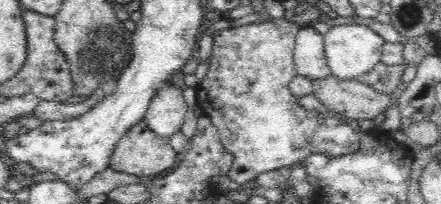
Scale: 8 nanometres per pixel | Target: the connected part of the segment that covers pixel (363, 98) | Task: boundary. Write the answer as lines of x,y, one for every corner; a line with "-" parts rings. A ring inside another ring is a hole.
333,75
311,81
312,94
333,115
340,118
373,120
391,105
391,94
379,93
357,80
341,80

